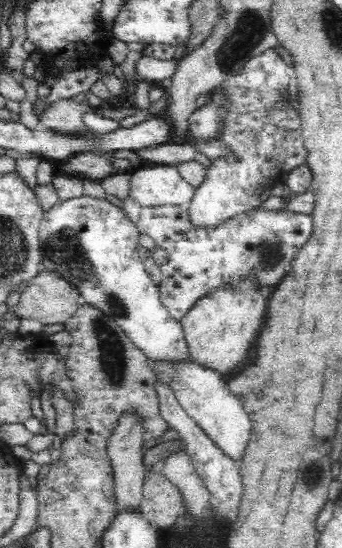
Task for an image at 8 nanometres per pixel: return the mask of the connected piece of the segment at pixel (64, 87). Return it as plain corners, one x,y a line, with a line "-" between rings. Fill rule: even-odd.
85,66
76,68
75,70
67,70
59,73
54,77
51,90
46,98
41,102
33,105
33,114
38,116
38,112
42,111
50,102
58,99
68,99
69,97
88,92
92,85
101,80
101,72
97,66

